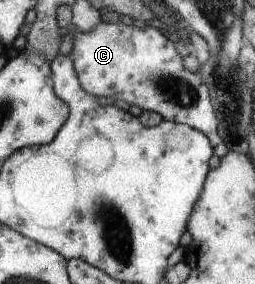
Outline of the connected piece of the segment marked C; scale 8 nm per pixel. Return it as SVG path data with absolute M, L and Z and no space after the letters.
M100 21L90 31L82 32L77 28L74 32L70 52L71 63L83 91L96 97L109 97L117 104L136 112L150 111L158 113L164 120L188 125L209 138L215 155L221 157L230 150L219 135L218 121L208 87L198 73L191 73L183 67L183 59L175 49L175 40L170 34L161 28L147 25L140 29L135 25L126 25L122 21L117 23Z

